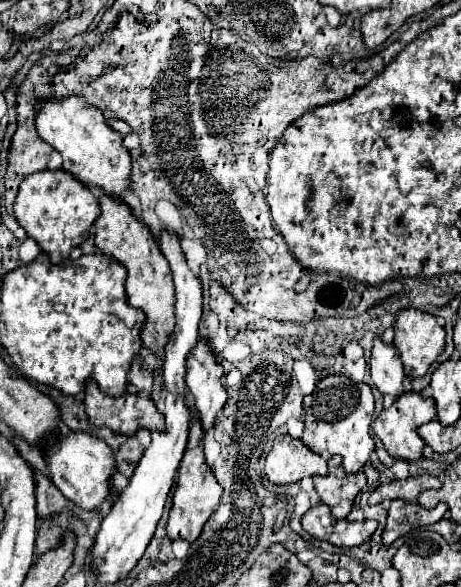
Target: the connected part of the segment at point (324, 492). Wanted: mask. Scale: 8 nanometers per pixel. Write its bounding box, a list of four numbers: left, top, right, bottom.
[314,456,366,520]

